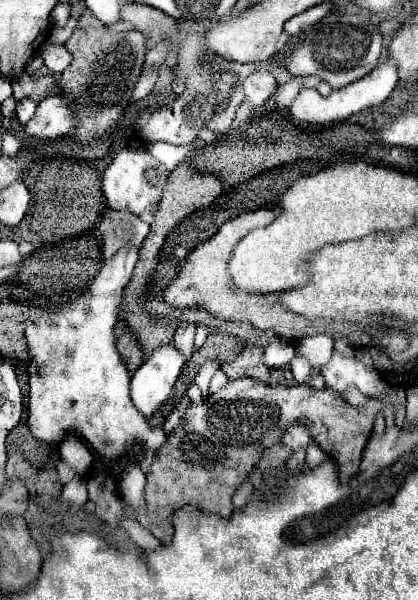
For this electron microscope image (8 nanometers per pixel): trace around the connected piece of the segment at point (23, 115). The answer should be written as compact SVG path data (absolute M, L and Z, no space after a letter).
M22 98L16 104L16 114L22 124L26 124L34 116L34 110L36 110L36 102L32 98Z

